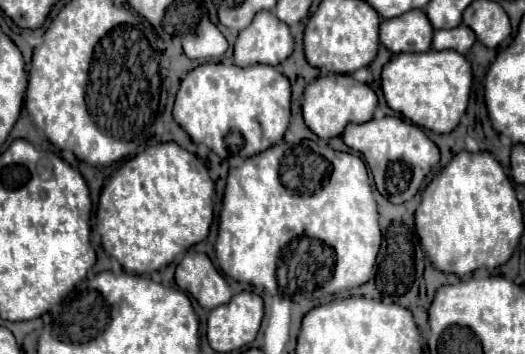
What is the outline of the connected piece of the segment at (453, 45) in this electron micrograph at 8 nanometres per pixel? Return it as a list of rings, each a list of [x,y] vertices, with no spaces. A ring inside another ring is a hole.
[[[460,24],[458,28],[452,28],[452,30],[436,30],[432,38],[432,48],[456,50],[460,54],[466,54],[474,42],[476,42],[476,34],[468,26]]]

